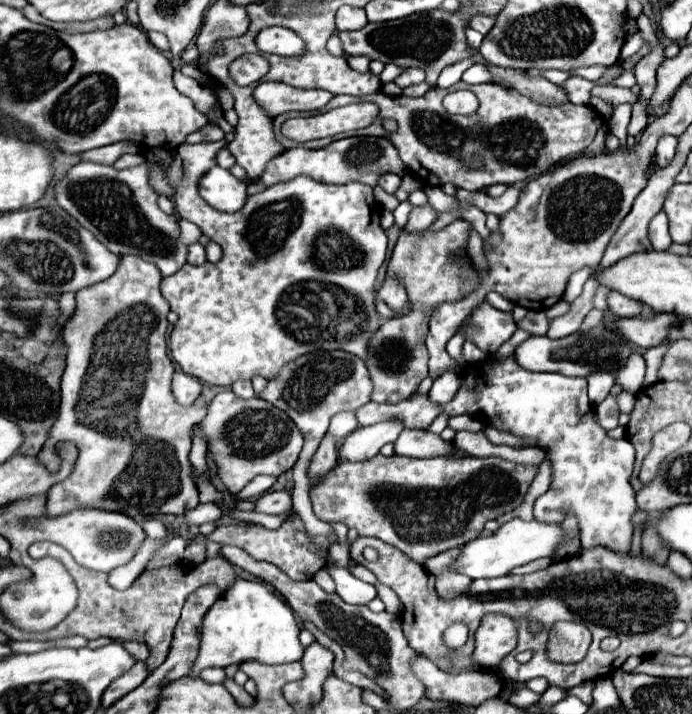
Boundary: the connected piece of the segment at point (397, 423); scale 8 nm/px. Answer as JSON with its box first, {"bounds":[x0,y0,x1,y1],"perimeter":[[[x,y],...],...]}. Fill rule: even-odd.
{"bounds":[338,419,404,461],"perimeter":[[[388,419],[370,427],[358,427],[354,433],[346,437],[346,443],[338,451],[338,457],[344,461],[370,459],[380,451],[382,445],[392,443],[402,429],[404,423],[400,419]]]}

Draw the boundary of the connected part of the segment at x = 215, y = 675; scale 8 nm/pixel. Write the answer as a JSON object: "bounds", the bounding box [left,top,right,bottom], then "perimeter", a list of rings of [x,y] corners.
{"bounds":[200,669,226,683],"perimeter":[[[204,669],[200,673],[200,679],[206,683],[222,683],[222,679],[226,677],[224,669]]]}

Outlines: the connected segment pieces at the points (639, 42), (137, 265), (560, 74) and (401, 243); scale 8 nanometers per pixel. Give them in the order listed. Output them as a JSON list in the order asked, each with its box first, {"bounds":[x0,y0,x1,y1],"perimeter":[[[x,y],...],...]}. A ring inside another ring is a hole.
[{"bounds":[620,33,644,61],"perimeter":[[[636,33],[636,35],[628,37],[628,39],[626,39],[626,43],[624,43],[624,47],[622,47],[620,59],[622,59],[622,61],[624,61],[624,59],[628,59],[628,57],[630,57],[630,55],[634,55],[642,45],[644,45],[644,39],[642,39],[642,35],[640,35],[640,33]]]},{"bounds":[40,255,206,517],"perimeter":[[[124,255],[112,277],[76,293],[76,311],[64,329],[68,357],[62,375],[60,413],[40,455],[48,457],[48,449],[54,449],[56,441],[72,441],[80,449],[80,465],[74,471],[74,495],[50,495],[46,517],[64,515],[76,507],[120,511],[128,517],[156,513],[182,515],[186,509],[198,505],[198,489],[188,459],[192,447],[188,431],[206,415],[206,407],[182,407],[172,397],[170,381],[174,365],[166,349],[166,315],[170,305],[160,293],[160,281],[162,275],[152,263],[134,255]]]},{"bounds":[530,69,572,85],"perimeter":[[[530,69],[530,75],[542,75],[550,81],[554,81],[556,85],[562,85],[568,77],[572,77],[572,71],[538,71],[538,69]]]},{"bounds":[366,219,480,403],"perimeter":[[[464,219],[452,221],[448,227],[440,231],[420,231],[408,233],[400,231],[398,243],[392,251],[392,259],[388,263],[388,275],[396,275],[400,283],[404,283],[412,307],[406,315],[398,319],[386,321],[370,339],[366,367],[374,381],[372,401],[376,403],[400,403],[408,399],[420,381],[428,375],[428,351],[424,339],[428,335],[428,323],[434,309],[446,301],[464,299],[478,287],[480,273],[466,259],[466,245],[472,225]]]}]

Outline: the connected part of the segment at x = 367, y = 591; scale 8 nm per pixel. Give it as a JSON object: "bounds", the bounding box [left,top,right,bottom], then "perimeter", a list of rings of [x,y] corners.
{"bounds":[326,559,376,605],"perimeter":[[[326,559],[326,569],[330,573],[330,577],[336,583],[336,593],[352,605],[366,605],[368,601],[372,601],[376,597],[376,587],[368,585],[360,579],[356,579],[354,575],[350,575],[348,567],[336,567],[332,563],[332,559]]]}

